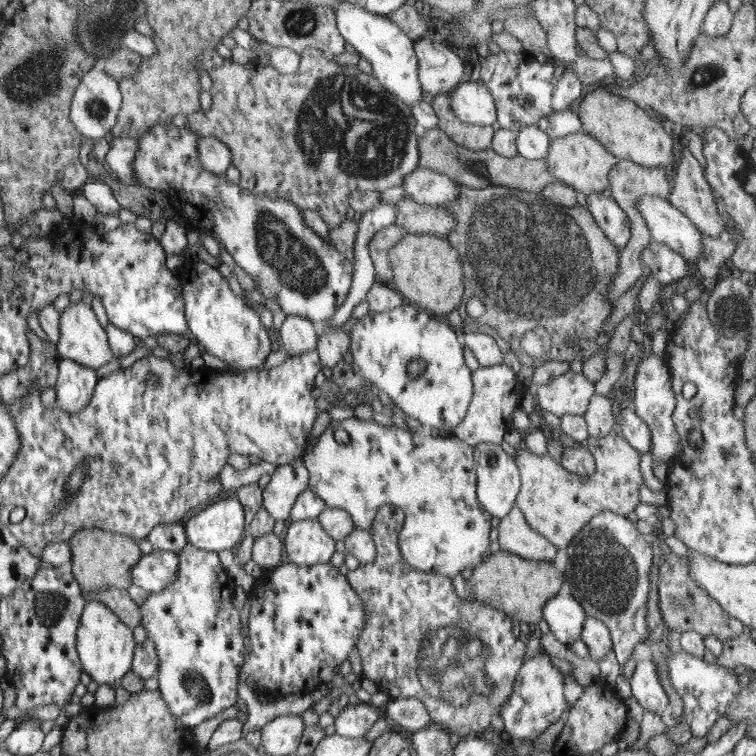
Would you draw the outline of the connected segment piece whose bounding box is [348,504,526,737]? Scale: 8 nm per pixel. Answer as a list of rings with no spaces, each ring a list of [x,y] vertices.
[[[390,504],[380,508],[379,512],[375,514],[374,526],[372,526],[370,532],[376,547],[375,559],[371,563],[360,565],[355,570],[348,571],[348,582],[351,583],[363,600],[365,614],[367,615],[367,624],[364,625],[364,630],[360,633],[359,641],[356,643],[356,648],[358,648],[362,659],[361,677],[374,682],[378,691],[385,692],[390,698],[420,700],[429,708],[433,724],[439,724],[440,727],[447,728],[448,732],[452,732],[455,737],[473,734],[496,736],[498,728],[501,727],[501,711],[507,705],[508,698],[514,693],[515,682],[523,668],[526,644],[518,639],[518,635],[514,632],[512,619],[508,618],[508,615],[504,614],[503,611],[496,610],[492,606],[486,606],[483,601],[476,598],[469,601],[462,600],[454,590],[450,577],[432,571],[419,571],[405,560],[399,546],[399,532],[404,529],[405,521],[406,513],[401,507]]]

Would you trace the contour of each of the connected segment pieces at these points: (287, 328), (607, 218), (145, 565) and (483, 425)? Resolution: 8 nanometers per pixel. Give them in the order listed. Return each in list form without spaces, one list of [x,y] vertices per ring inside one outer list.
[[[286,316],[278,329],[277,335],[280,340],[280,348],[287,350],[290,356],[302,355],[317,348],[318,326],[314,325],[310,320],[302,318],[302,316]]]
[[[609,192],[593,193],[586,196],[588,211],[595,218],[599,228],[620,251],[630,241],[630,220],[626,212],[611,198]]]
[[[154,550],[131,568],[131,581],[148,592],[160,592],[175,581],[178,567],[177,553]]]
[[[503,362],[494,366],[480,366],[474,372],[475,396],[463,421],[453,430],[453,436],[463,439],[472,446],[492,443],[500,445],[503,436],[512,428],[512,413],[527,389],[517,379],[517,374]]]

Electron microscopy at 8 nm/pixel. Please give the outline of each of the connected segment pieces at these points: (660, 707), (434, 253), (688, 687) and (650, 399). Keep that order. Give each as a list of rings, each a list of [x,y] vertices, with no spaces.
[[[638,642],[634,646],[634,660],[636,668],[630,678],[632,697],[644,710],[661,714],[669,707],[668,695],[660,684],[652,651],[645,642]]]
[[[408,233],[390,254],[394,270],[393,287],[414,305],[423,306],[432,313],[447,316],[463,300],[462,260],[460,254],[446,240],[428,233]]]
[[[683,649],[670,654],[666,666],[670,684],[684,703],[684,720],[690,726],[692,735],[696,738],[706,737],[720,716],[728,710],[732,700],[740,694],[742,689],[739,686],[738,676],[718,664],[706,664],[704,660],[686,653]]]
[[[653,354],[647,355],[638,363],[634,376],[634,397],[632,407],[635,413],[648,425],[651,434],[651,449],[649,453],[641,455],[643,479],[645,485],[653,492],[665,488],[663,482],[652,473],[652,468],[661,462],[669,462],[681,453],[679,436],[672,422],[675,396],[671,388],[671,374],[665,359],[656,358]]]

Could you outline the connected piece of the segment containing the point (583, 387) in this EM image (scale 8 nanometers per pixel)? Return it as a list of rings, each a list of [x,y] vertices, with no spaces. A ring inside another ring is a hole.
[[[567,371],[566,373],[548,382],[535,387],[533,393],[536,398],[537,409],[539,411],[552,412],[558,417],[564,414],[583,415],[588,408],[590,399],[595,393],[595,383],[590,382],[583,373]]]

